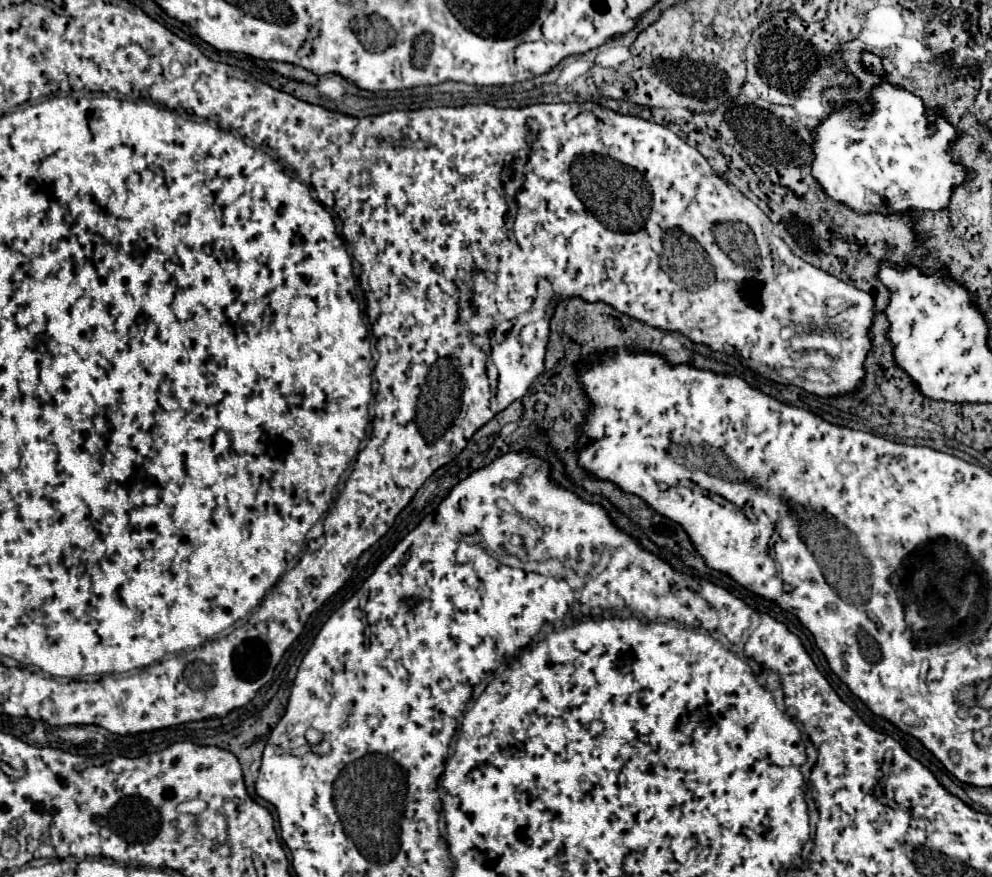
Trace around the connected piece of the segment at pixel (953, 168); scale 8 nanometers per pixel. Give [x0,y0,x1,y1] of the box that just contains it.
[811,50,969,220]

